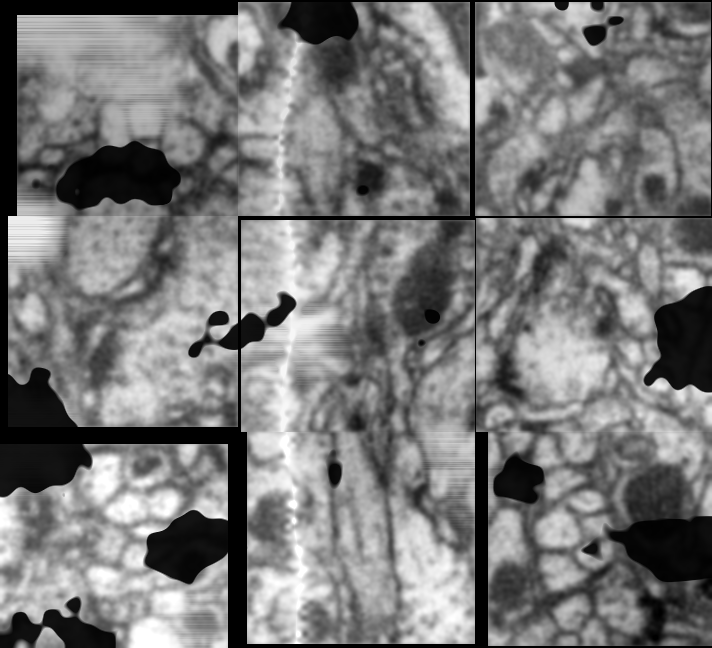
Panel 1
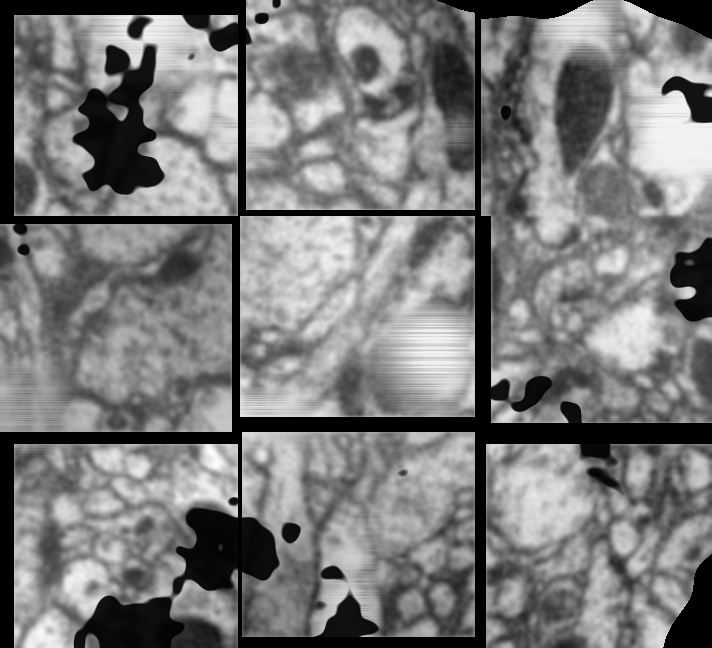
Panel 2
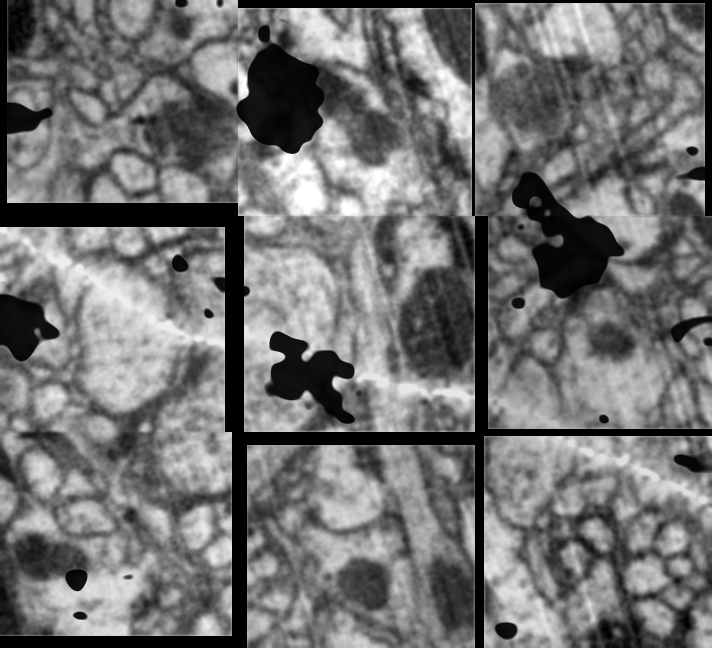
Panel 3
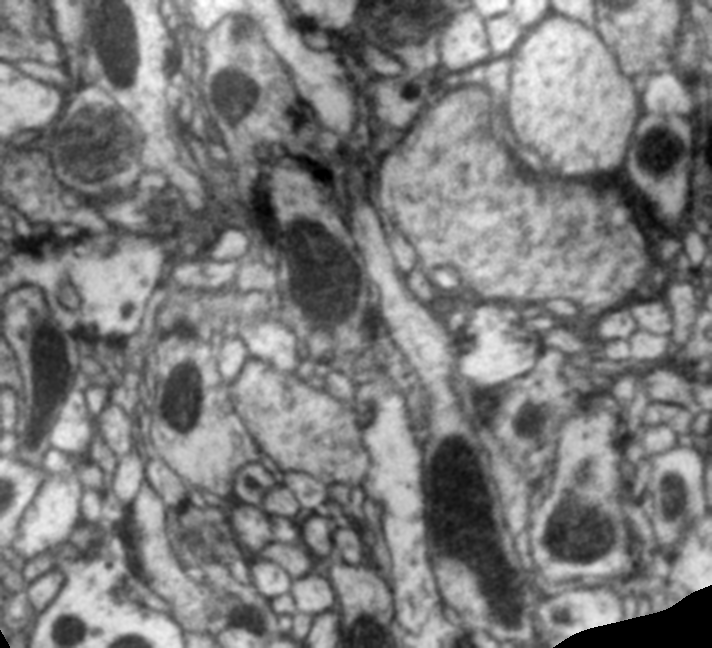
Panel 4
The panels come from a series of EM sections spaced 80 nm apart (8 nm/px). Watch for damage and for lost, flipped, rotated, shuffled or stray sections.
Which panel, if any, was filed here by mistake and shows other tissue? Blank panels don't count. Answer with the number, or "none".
none

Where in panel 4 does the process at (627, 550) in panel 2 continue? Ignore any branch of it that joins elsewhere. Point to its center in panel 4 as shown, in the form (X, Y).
(129, 471)

